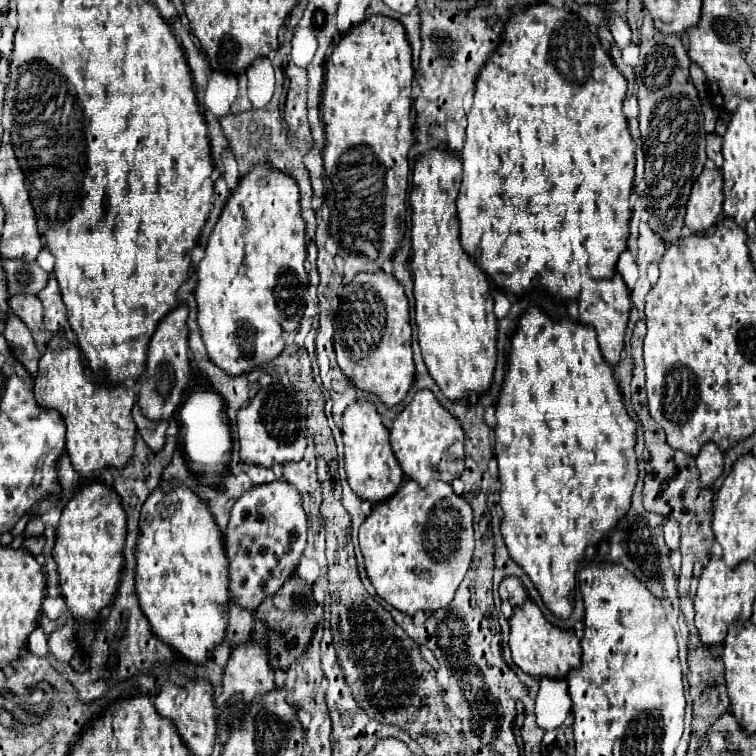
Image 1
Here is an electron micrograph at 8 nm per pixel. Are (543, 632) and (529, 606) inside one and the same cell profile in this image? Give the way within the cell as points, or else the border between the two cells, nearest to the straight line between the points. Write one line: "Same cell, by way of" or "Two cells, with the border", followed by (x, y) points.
Same cell, by way of (535, 619)

